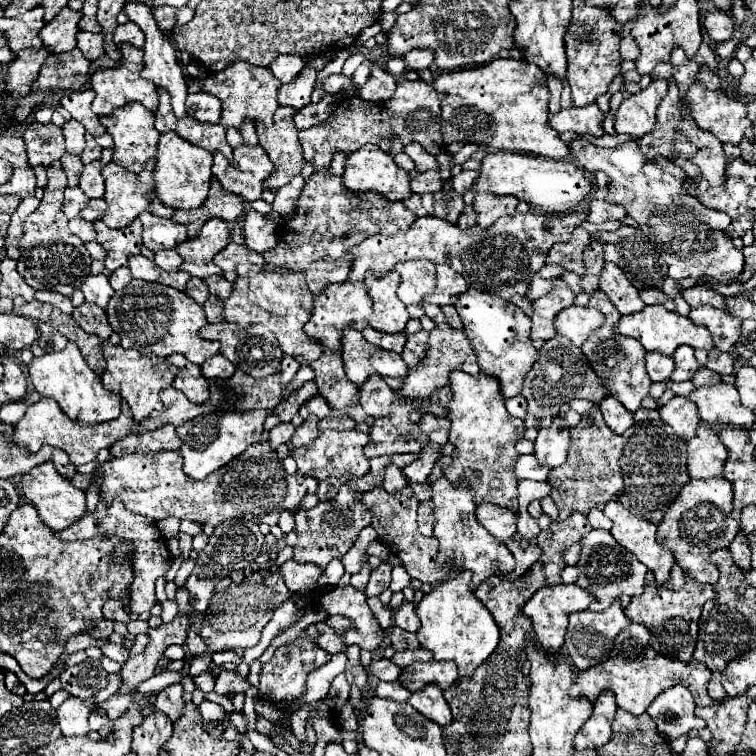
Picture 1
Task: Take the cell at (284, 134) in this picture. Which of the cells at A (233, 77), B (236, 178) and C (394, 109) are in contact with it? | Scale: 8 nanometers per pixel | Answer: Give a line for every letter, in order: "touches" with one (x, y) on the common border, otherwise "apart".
A: touches (272, 120)
B: touches (269, 160)
C: touches (301, 147)

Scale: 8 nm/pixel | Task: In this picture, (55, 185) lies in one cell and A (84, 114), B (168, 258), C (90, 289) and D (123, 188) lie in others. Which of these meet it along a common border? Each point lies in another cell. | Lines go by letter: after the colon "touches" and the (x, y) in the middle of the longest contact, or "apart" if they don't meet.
A: apart
B: apart
C: touches (83, 280)
D: apart

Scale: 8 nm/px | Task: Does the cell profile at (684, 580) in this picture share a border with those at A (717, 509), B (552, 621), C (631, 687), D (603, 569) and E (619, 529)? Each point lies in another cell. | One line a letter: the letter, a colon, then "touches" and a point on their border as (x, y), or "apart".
A: touches (693, 575)
B: apart
C: touches (653, 648)
D: touches (642, 590)
E: touches (665, 581)

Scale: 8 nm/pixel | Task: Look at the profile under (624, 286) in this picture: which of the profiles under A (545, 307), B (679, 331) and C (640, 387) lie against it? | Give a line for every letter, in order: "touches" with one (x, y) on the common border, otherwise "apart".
A: apart
B: touches (634, 312)
C: touches (611, 301)

